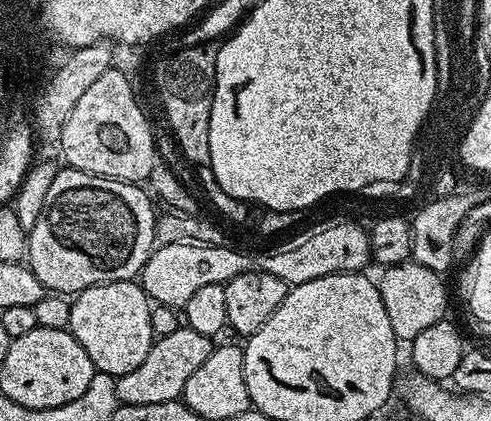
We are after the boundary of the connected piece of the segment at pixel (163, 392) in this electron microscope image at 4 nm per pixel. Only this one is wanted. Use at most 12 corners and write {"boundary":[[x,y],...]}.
{"boundary":[[180,325],[116,378],[119,404],[181,399],[211,337]]}

